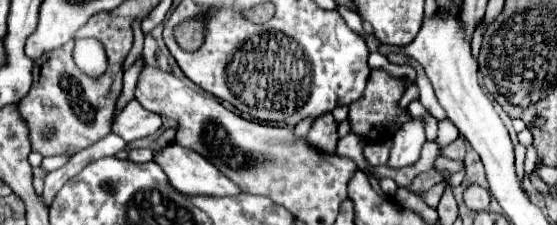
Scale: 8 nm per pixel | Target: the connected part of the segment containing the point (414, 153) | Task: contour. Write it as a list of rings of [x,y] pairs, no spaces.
[[[420,119],[408,121],[404,127],[400,127],[400,131],[394,133],[390,159],[386,165],[392,169],[400,169],[400,167],[416,163],[424,143],[426,143],[424,123]]]

